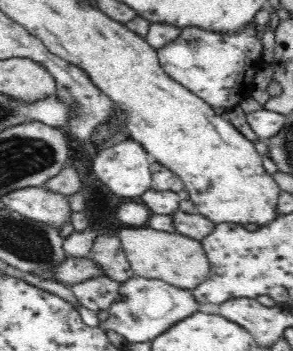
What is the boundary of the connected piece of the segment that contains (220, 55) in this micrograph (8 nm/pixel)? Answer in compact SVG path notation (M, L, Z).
M253 21L236 31L210 32L201 27L183 27L177 40L157 49L156 53L167 76L201 97L211 109L232 110L250 97L264 51Z

